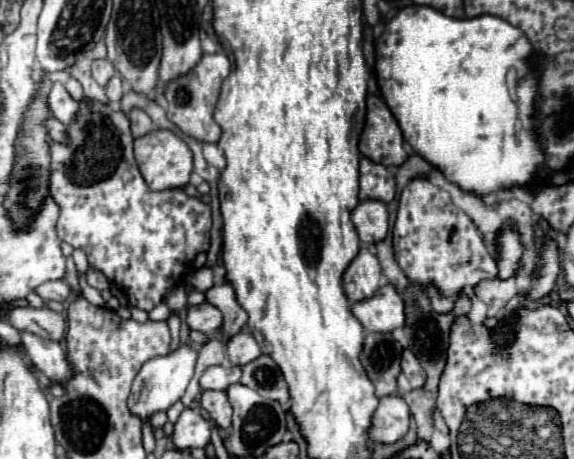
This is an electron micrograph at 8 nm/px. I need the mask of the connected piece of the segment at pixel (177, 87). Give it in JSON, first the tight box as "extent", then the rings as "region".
{"extent":[166,53,230,143],"region":[[[214,53],[204,55],[200,63],[184,77],[172,81],[166,89],[166,101],[168,101],[168,119],[186,135],[196,137],[202,143],[218,143],[220,139],[220,127],[214,123],[212,113],[220,95],[220,87],[224,77],[230,73],[230,59],[226,53]]]}

